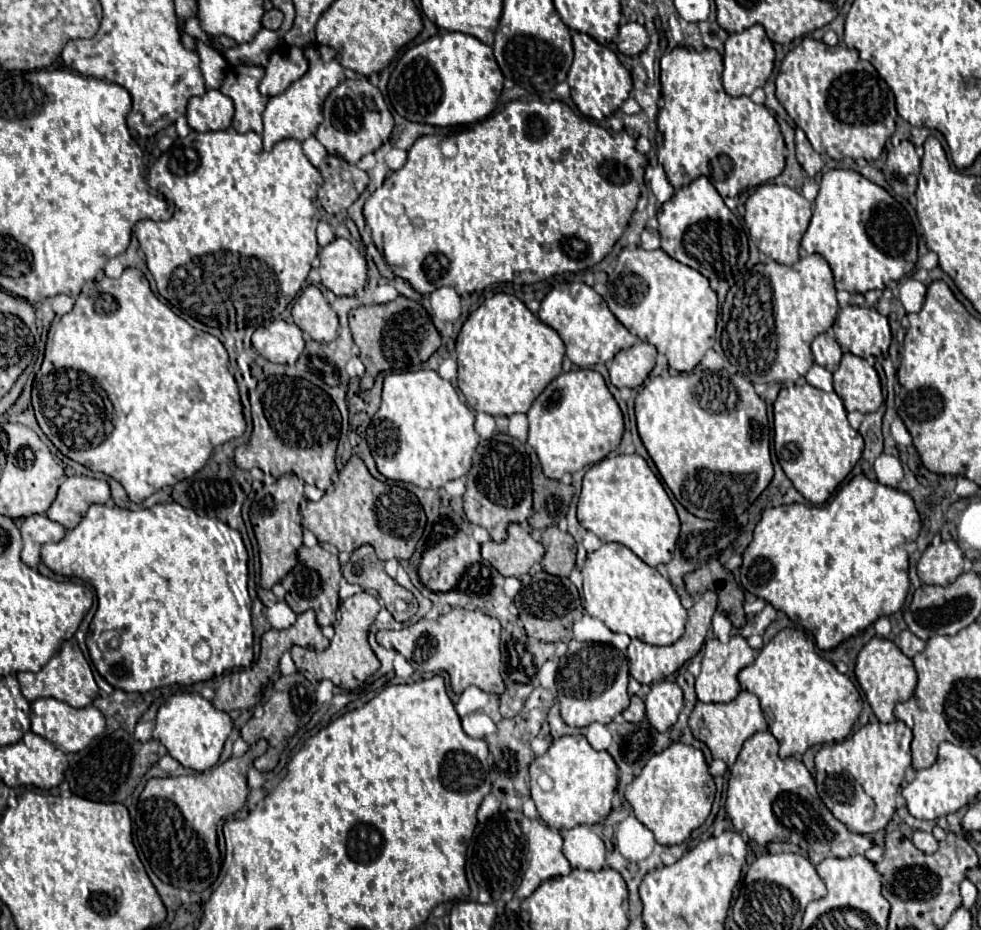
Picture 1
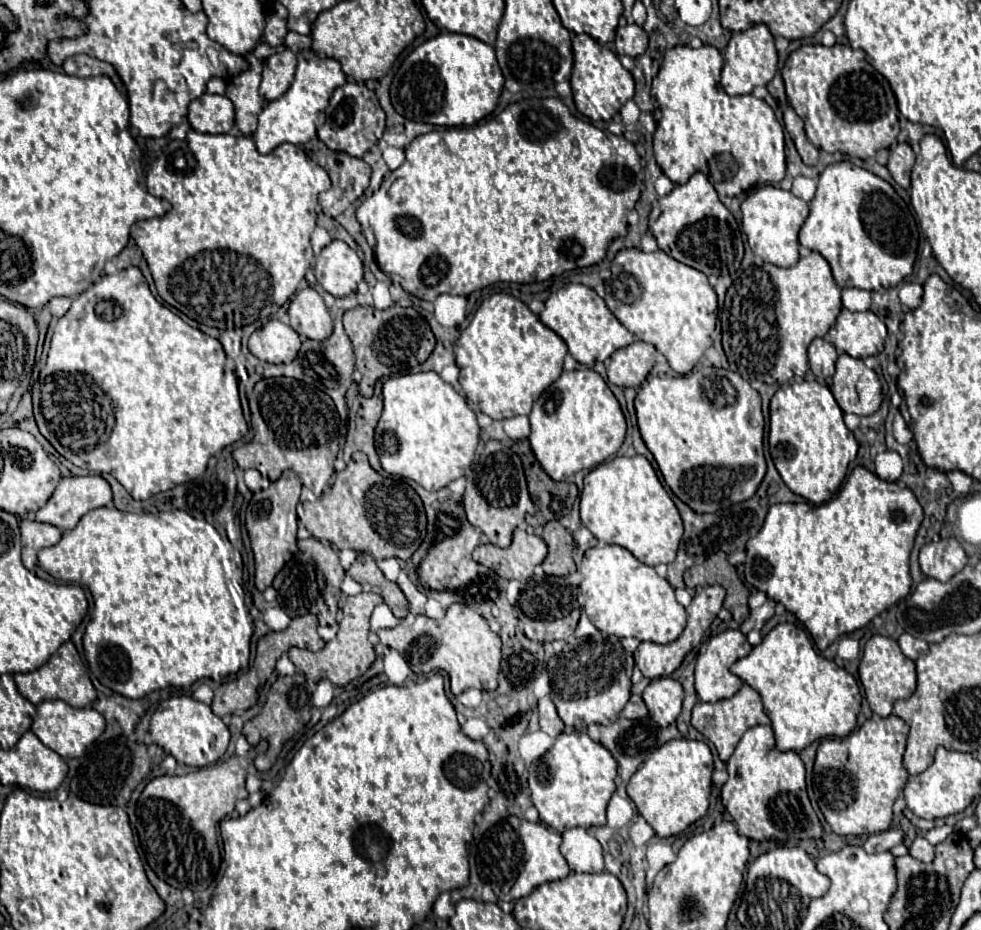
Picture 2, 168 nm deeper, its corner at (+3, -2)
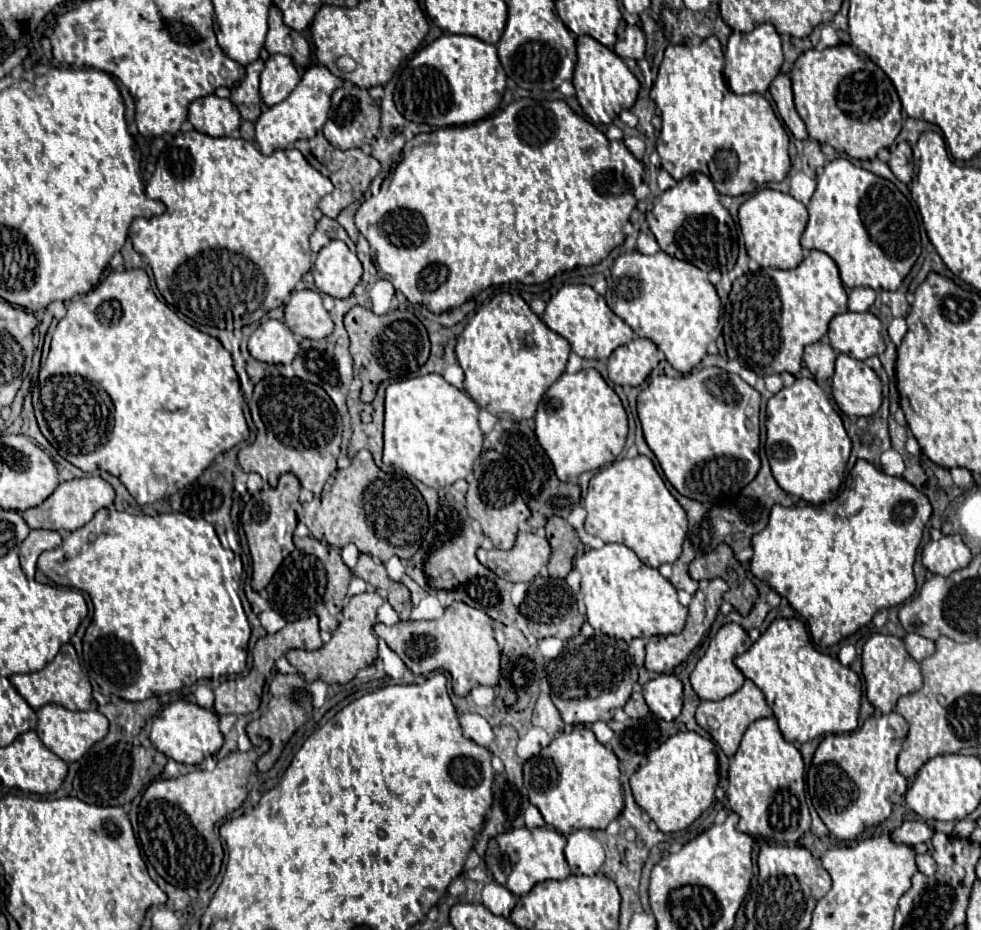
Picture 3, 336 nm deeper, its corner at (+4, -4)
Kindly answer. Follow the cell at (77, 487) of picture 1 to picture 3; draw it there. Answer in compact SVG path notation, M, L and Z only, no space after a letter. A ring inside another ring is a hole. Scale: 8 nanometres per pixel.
M83 477L83 479L73 479L67 483L61 483L45 501L41 507L33 507L27 509L23 513L23 519L27 521L27 525L31 529L55 529L55 531L75 531L79 527L83 527L87 521L91 521L91 517L95 515L95 511L113 505L115 499L115 491L113 487L101 479L101 477Z

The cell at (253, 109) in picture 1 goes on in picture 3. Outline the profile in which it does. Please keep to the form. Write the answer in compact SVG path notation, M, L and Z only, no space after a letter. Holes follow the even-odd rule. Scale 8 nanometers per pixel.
M257 59L247 65L245 79L231 89L231 103L239 109L241 119L255 123L261 115L261 97L259 97L259 73L263 69L263 61Z

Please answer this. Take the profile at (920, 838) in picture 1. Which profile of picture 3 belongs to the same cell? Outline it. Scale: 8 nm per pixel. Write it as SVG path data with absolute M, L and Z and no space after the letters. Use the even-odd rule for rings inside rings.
M923 853L923 855L917 855L917 869L925 875L933 875L935 873L935 859L929 855L929 853Z

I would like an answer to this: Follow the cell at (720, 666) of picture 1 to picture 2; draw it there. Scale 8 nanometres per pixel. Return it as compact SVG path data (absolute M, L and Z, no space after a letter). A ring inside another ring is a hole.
M726 629L722 633L718 633L716 637L712 637L704 649L700 651L698 659L696 659L696 693L700 697L700 701L720 701L720 699L728 699L732 697L736 691L740 691L740 687L744 685L740 677L736 677L734 673L730 673L730 665L748 655L752 649L752 645L748 643L746 635L740 633L738 629Z

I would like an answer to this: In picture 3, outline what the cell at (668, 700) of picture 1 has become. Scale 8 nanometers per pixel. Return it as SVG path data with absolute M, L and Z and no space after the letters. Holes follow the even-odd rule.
M659 675L643 685L643 697L655 717L673 721L683 707L683 685L675 675Z

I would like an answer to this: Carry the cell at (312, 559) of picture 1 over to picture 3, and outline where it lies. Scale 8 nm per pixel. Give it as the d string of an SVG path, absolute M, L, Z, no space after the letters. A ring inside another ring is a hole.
M305 537L295 539L295 547L297 549L283 561L279 571L267 585L269 603L285 621L297 621L315 613L319 617L321 629L333 633L339 625L337 615L341 613L343 599L347 595L345 583L349 583L353 573L341 561L339 551L331 545L325 545L313 537Z

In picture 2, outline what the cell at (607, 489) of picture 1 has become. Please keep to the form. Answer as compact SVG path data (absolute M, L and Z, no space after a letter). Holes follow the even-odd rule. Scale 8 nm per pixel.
M644 455L614 457L592 469L580 495L580 517L596 539L626 547L638 561L652 567L674 561L684 533L674 501Z

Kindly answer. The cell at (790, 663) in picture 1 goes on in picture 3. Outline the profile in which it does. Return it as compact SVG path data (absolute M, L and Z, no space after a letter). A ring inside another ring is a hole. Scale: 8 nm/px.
M775 619L749 651L735 657L735 665L763 691L785 741L807 743L827 733L857 729L861 701L859 675L843 667L835 657L813 649L799 619Z

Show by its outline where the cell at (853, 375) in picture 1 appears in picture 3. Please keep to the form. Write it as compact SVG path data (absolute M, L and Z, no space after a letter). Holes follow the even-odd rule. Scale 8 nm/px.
M839 355L831 387L833 399L845 415L869 417L881 407L881 381L859 359Z

